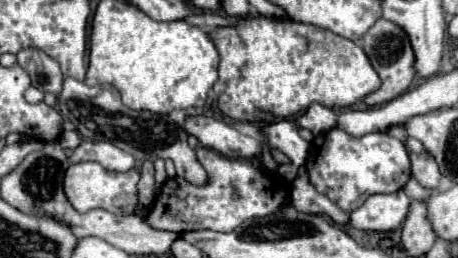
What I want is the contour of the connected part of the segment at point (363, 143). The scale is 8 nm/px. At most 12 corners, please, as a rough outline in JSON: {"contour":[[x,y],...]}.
{"contour":[[339,128],[313,138],[305,168],[345,212],[411,176],[401,140]]}

